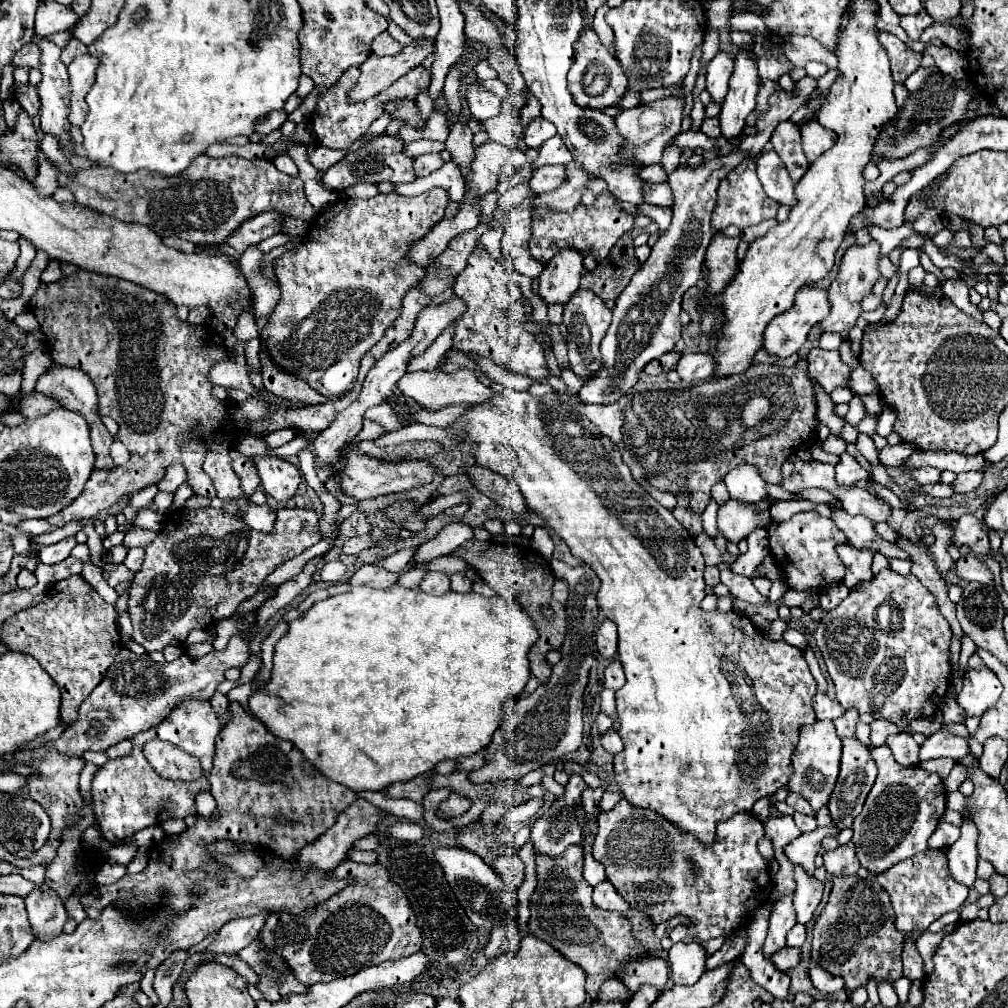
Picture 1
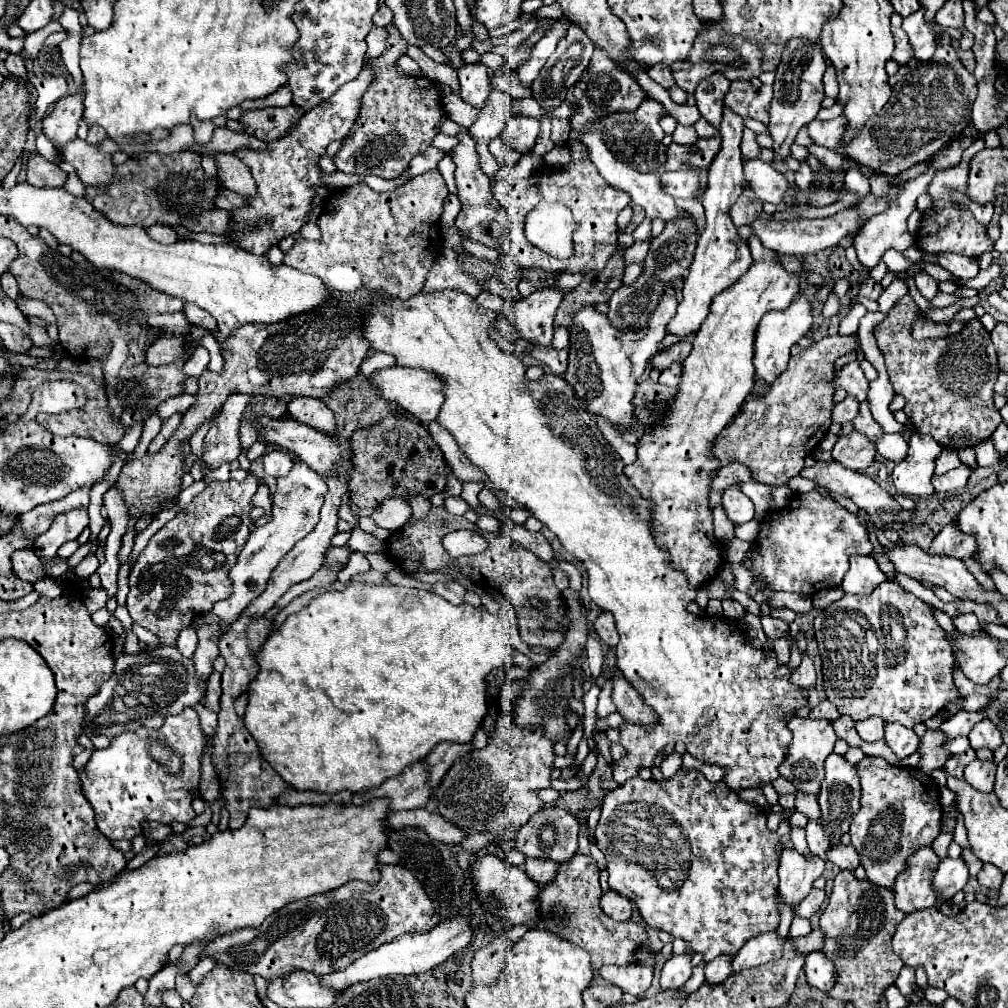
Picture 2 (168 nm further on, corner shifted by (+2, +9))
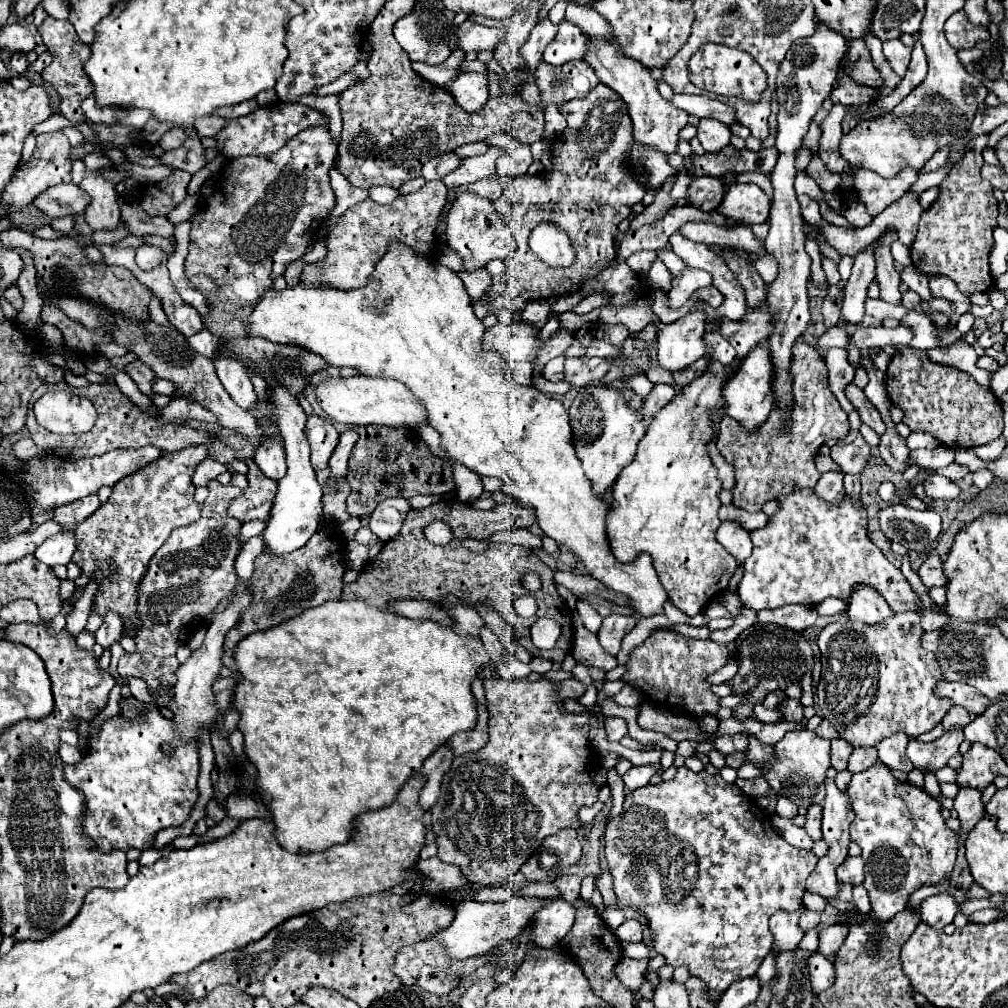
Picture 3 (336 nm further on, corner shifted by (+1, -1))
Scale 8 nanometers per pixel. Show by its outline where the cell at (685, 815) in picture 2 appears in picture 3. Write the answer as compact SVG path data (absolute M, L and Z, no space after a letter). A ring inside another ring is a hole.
M685 765L677 769L677 775L675 779L671 781L661 781L659 785L645 785L641 789L635 789L631 791L627 797L625 797L625 803L623 803L623 813L613 817L607 827L605 827L605 857L607 857L607 865L609 865L609 871L615 879L615 895L617 895L617 903L619 907L631 907L631 909L639 909L645 917L647 917L647 923L649 923L649 931L651 931L651 937L653 937L653 947L659 955L665 955L667 957L667 963L673 965L673 967L679 967L679 965L687 965L691 975L695 977L701 977L713 999L719 999L721 993L737 979L741 977L749 977L749 975L755 975L763 957L769 953L771 949L771 943L773 943L773 935L771 935L771 929L769 929L769 917L779 911L779 909L787 909L787 911L795 911L795 909L801 909L803 903L801 903L801 897L805 893L805 879L809 877L809 873L815 869L815 863L817 863L817 857L813 851L809 849L799 849L799 847L793 847L789 845L771 825L771 815L765 811L765 809L757 809L757 805L753 803L751 797L747 797L737 785L729 785L721 779L721 775L709 775L707 771L701 771L701 773L693 773L691 769L687 769Z

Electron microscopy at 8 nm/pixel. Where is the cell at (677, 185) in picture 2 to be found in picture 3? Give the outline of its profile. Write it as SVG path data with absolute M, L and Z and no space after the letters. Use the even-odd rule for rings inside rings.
M707 175L707 177L693 179L691 185L687 187L687 195L689 195L691 205L695 205L703 211L713 211L723 201L725 187L723 187L721 179Z

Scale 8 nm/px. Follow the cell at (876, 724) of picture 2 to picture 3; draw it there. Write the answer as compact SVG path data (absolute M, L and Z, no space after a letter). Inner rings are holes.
M869 747L869 751L853 751L849 757L849 771L859 773L863 769L869 769L873 763L877 763L877 747Z

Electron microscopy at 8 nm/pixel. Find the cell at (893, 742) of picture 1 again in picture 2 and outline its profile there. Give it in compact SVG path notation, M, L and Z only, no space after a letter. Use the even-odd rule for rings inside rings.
M886 723L886 735L884 735L886 745L896 753L898 759L904 759L912 755L918 749L918 735L898 723Z

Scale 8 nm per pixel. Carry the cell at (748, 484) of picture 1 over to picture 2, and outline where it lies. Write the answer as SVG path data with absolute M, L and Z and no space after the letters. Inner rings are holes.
M732 485L724 491L722 505L732 525L742 525L754 519L754 503L746 495L742 495L738 485Z

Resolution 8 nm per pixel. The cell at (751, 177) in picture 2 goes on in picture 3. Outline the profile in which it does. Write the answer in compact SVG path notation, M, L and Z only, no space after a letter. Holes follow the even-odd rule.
M737 183L733 187L727 189L723 203L719 205L719 213L739 219L745 225L753 225L753 223L761 223L767 221L771 203L769 197L765 195L765 191L755 185L755 183Z

